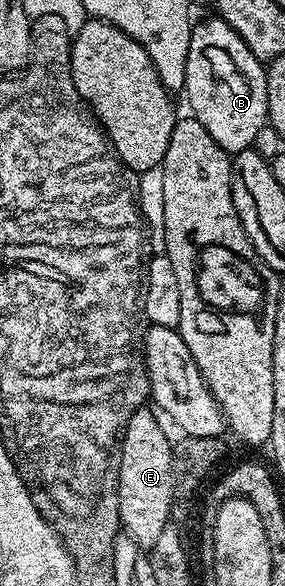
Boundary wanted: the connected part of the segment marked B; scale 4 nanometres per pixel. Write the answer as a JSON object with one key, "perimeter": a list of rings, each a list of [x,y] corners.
{"perimeter":[[[212,18],[194,25],[189,38],[189,58],[185,62],[185,82],[183,83],[187,100],[191,103],[190,115],[213,134],[213,142],[221,146],[228,154],[234,154],[254,145],[257,134],[268,127],[267,122],[267,70],[264,61],[258,60],[249,50],[249,46],[229,26],[229,22]]]}

